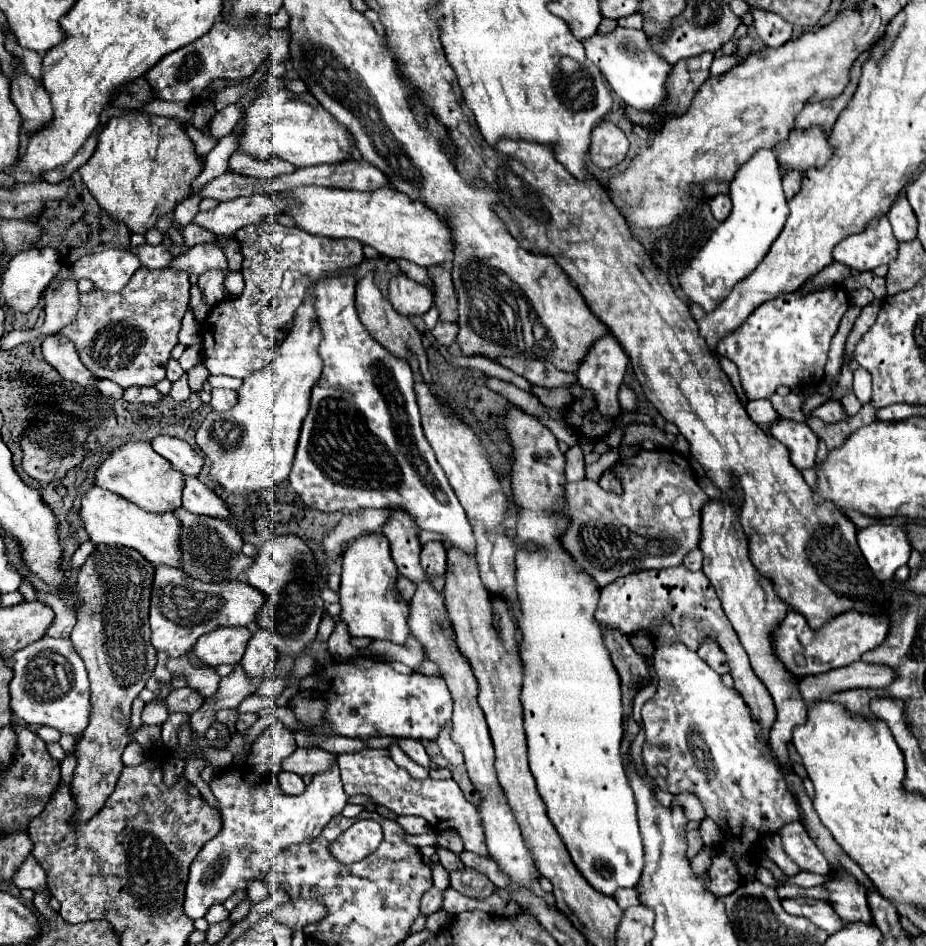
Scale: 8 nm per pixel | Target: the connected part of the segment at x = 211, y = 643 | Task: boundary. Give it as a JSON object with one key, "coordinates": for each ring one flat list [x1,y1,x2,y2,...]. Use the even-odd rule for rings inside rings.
{"coordinates":[[245,626,219,628,201,636,201,640,193,646,193,652,211,668,219,664,239,664,249,638,251,630]]}

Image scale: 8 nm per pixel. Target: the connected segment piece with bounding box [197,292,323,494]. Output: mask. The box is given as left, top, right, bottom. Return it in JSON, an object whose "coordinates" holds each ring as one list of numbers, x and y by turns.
{"coordinates":[[309,292,305,302,297,308,293,328,287,334,287,338,283,340,283,344,277,346,273,360,267,364,267,368,261,368,259,372,245,378,243,386,237,390,239,392,237,406,227,412,211,412,205,418,205,422,201,424,201,428,197,432,197,444,205,452,205,456,213,462,211,480,219,482,227,492,245,494,245,492,261,490,275,482,287,480,287,476,291,472,291,462,295,456,297,440,299,440,299,430,301,430,303,418,309,410,311,388,313,388,313,384,317,384,317,380,321,376,321,368,323,368,321,356,317,352,321,338,323,338,323,334,321,334,315,310,313,310,313,292]]}

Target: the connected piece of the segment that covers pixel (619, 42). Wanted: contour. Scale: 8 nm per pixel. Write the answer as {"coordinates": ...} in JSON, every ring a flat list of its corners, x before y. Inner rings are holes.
{"coordinates":[[617,26,609,34,597,32,595,36,583,40,583,46,585,46,587,58,601,70,601,74,605,76,605,80,609,82,613,92,623,102,627,102,639,110,647,110,647,112,663,106,663,102,667,98,665,80,669,76,671,66,653,50,653,46,649,44,643,30]]}

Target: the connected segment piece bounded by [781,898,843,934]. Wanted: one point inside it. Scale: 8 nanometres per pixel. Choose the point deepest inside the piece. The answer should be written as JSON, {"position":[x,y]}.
{"position":[820,912]}

